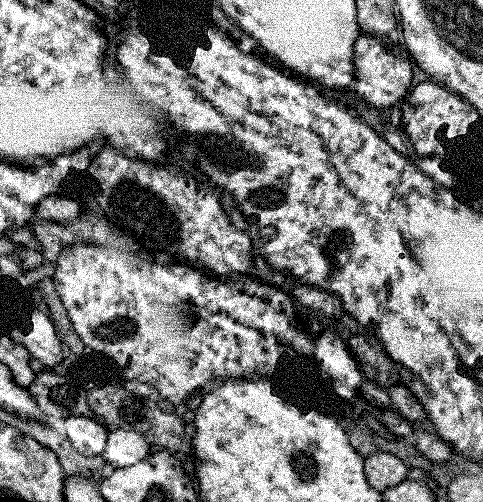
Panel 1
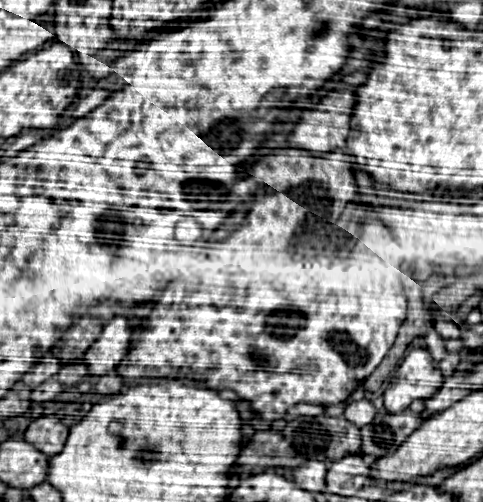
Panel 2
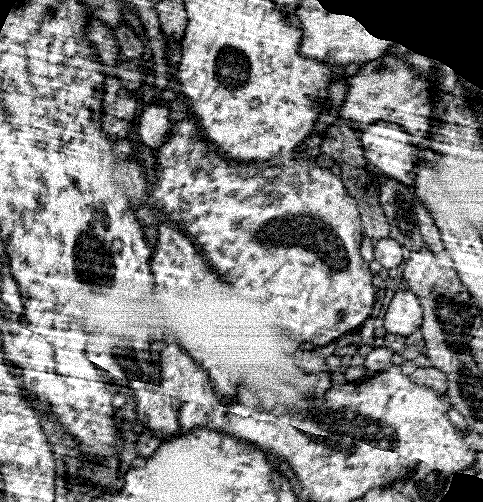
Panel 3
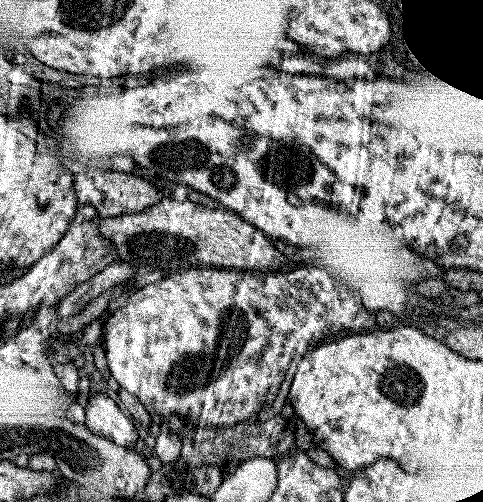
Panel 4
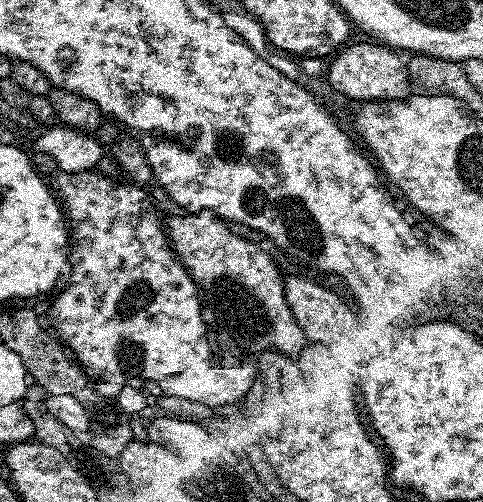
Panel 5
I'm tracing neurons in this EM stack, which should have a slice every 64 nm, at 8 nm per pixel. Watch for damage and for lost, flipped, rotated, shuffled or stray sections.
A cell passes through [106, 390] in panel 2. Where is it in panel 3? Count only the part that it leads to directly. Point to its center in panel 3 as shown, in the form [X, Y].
[179, 109]

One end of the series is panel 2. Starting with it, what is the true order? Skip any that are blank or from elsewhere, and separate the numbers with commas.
2, 1, 5, 4, 3

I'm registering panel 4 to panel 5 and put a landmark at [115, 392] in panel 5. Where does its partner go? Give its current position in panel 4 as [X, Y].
[185, 459]

